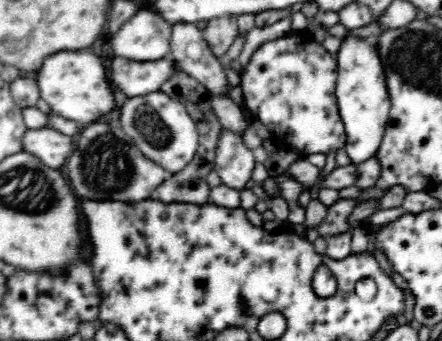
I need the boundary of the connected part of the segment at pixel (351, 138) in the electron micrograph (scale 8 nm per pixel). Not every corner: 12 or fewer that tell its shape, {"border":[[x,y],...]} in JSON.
{"border":[[347,30],[335,96],[354,165],[376,155],[391,107],[379,45]]}

